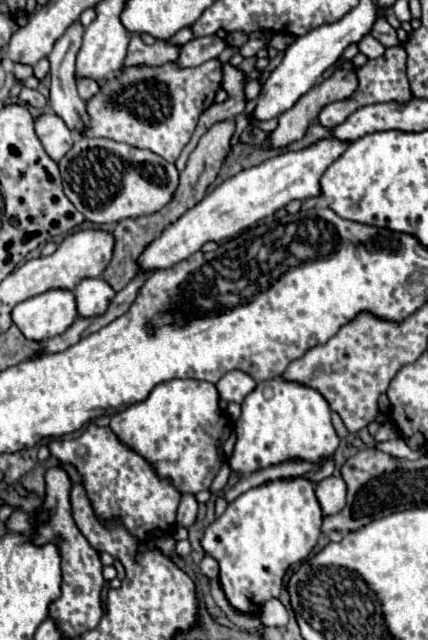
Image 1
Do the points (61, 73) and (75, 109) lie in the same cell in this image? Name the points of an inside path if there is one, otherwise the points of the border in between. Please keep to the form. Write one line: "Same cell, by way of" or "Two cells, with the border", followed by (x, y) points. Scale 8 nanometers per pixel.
Same cell, by way of (67, 91)

